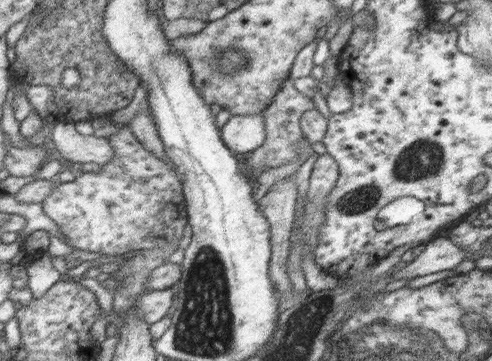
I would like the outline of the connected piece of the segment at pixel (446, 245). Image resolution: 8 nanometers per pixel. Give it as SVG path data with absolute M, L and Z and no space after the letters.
M440 235L429 241L425 250L402 270L395 271L393 268L392 276L395 280L417 278L417 276L425 276L425 274L433 274L433 272L441 272L441 270L455 270L461 262L465 262L465 260L476 261L476 259L470 257L465 249L457 246L447 236Z

